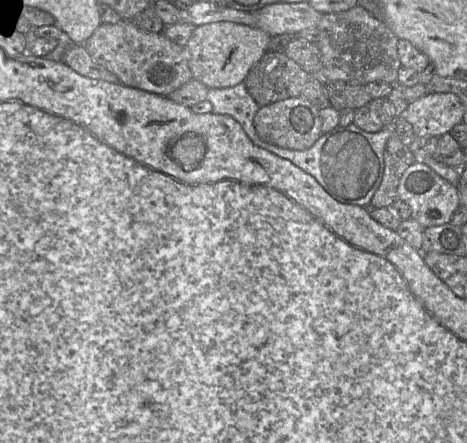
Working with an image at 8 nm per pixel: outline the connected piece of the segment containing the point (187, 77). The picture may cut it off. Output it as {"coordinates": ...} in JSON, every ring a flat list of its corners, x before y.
{"coordinates":[[122,19,115,24,101,23,82,45,97,64,116,75,125,86,168,96,193,79,186,45,174,43,162,32,142,30,130,20]]}

